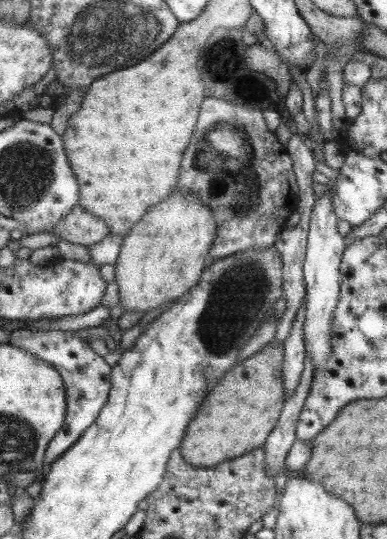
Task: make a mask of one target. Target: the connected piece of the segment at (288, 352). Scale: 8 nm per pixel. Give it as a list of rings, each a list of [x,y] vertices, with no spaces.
[[[304,302],[301,308],[297,310],[295,317],[292,318],[293,322],[291,323],[289,332],[281,342],[284,345],[282,376],[285,399],[293,392],[293,389],[299,382],[303,361],[306,355],[302,327],[304,323],[303,311],[305,311]]]

